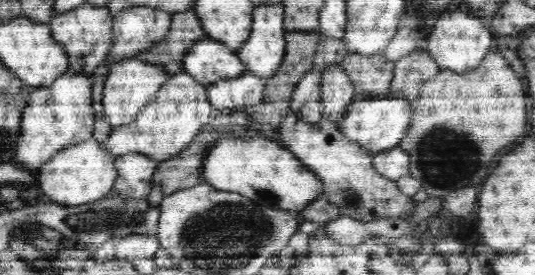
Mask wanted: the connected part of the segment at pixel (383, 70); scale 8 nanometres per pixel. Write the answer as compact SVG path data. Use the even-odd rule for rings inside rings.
M349 53L340 64L354 84L358 97L370 98L388 95L395 65L387 57L380 53L372 55Z

